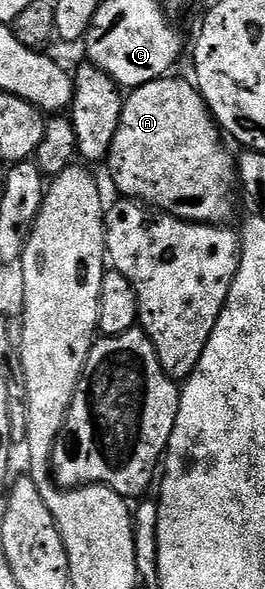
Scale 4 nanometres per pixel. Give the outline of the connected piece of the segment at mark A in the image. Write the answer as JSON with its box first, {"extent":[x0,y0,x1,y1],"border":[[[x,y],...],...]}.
{"extent":[108,79,240,225],"border":[[[170,79],[153,80],[144,86],[133,89],[125,97],[120,114],[120,130],[116,130],[116,138],[112,138],[112,146],[108,157],[110,176],[114,179],[115,186],[118,187],[117,195],[127,200],[137,200],[159,212],[166,212],[168,215],[181,220],[191,220],[194,224],[229,225],[231,223],[230,219],[234,216],[234,191],[237,193],[240,188],[235,157],[233,155],[230,157],[229,150],[222,145],[224,136],[219,129],[218,121],[210,113],[210,107],[206,104],[206,99],[198,93],[197,87],[189,79],[187,79],[188,81]]]}

